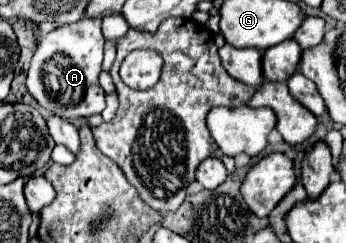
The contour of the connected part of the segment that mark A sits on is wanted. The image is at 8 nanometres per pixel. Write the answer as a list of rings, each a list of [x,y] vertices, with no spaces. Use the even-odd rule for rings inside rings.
[[[82,18],[80,22],[60,26],[42,36],[28,70],[28,92],[42,108],[54,116],[60,116],[62,120],[90,118],[100,114],[104,110],[104,90],[98,82],[102,72],[102,48],[104,36],[98,18]]]

